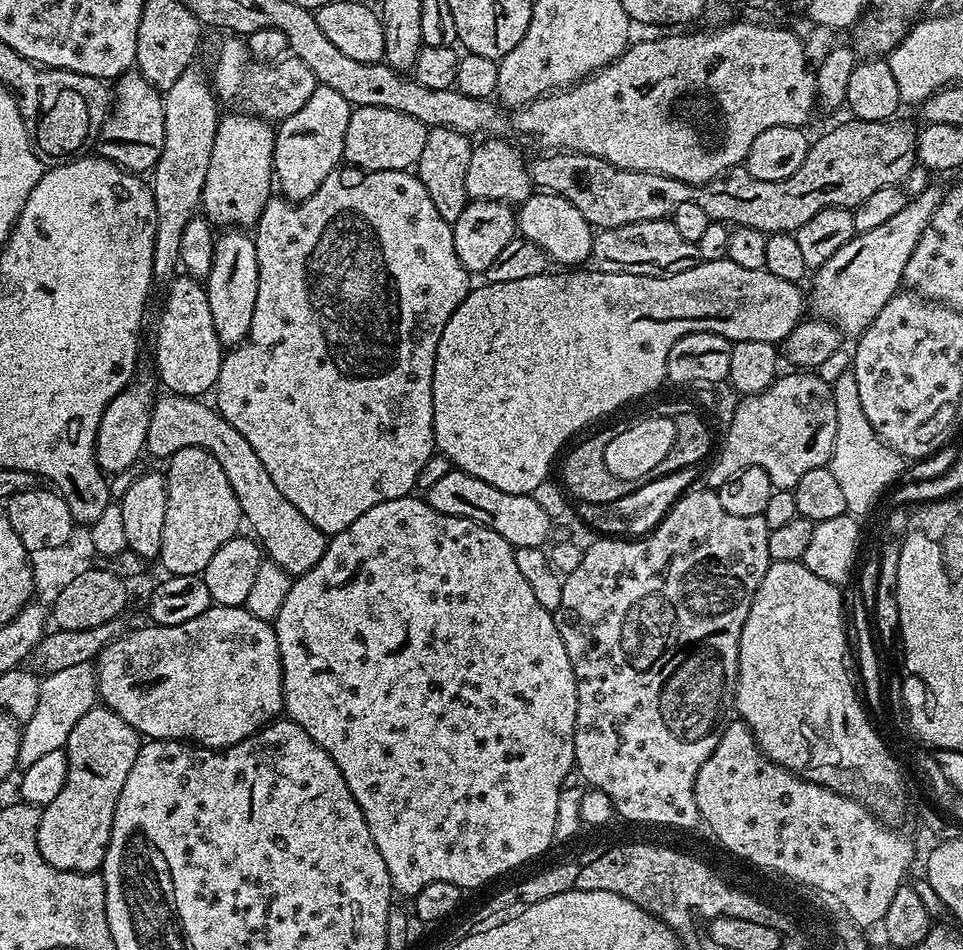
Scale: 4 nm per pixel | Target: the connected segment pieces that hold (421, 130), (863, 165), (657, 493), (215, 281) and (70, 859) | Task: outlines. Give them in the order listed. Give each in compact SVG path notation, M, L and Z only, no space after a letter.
M382 106L353 107L348 113L342 156L351 167L360 168L363 172L402 172L411 169L418 162L422 149L426 147L428 130L427 124L418 122L418 118L410 118L410 114L402 114L398 110L386 110Z
M848 118L845 124L832 128L821 134L817 140L813 139L808 146L806 162L790 178L766 182L762 178L754 178L747 167L737 166L725 172L723 176L716 176L705 184L687 184L678 178L666 178L662 174L653 172L631 172L625 168L614 166L602 158L594 158L590 154L569 152L567 150L552 150L547 154L531 157L528 173L532 175L533 185L545 192L553 192L556 196L566 198L582 218L592 225L593 229L626 226L634 222L650 222L651 220L667 220L674 209L682 202L698 202L702 210L706 210L709 221L723 222L729 226L742 228L757 228L759 232L771 234L773 232L795 233L802 222L810 222L818 210L827 208L850 208L855 210L870 194L882 190L882 186L899 185L909 174L911 168L918 163L916 159L917 125L907 124L901 118L866 122L855 118Z
M697 467L683 468L670 475L657 475L656 477L647 479L637 485L637 488L626 494L623 498L618 498L617 501L592 503L580 502L575 503L577 519L588 527L598 531L599 535L610 538L618 538L627 536L630 538L638 538L642 535L647 535L653 530L660 521L664 519L669 509L673 507L684 492L692 485L697 483L699 469Z
M224 230L217 235L214 246L214 264L210 266L206 287L210 302L210 315L214 318L214 330L218 334L221 345L241 344L250 330L250 321L254 318L254 301L258 298L258 254L255 239L247 231Z
M97 706L78 718L66 745L66 786L54 802L43 805L38 822L38 850L50 866L63 872L95 872L103 869L118 794L134 767L142 743L140 733L114 710Z

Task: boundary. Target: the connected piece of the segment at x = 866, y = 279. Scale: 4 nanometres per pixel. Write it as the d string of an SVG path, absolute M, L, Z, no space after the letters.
M932 182L917 196L911 197L894 218L882 222L874 230L857 232L842 250L837 250L820 268L815 269L810 288L810 308L821 320L828 320L845 337L858 338L878 318L878 313L890 298L901 291L906 262L918 246L918 238L932 221L934 210L944 200L945 189Z

